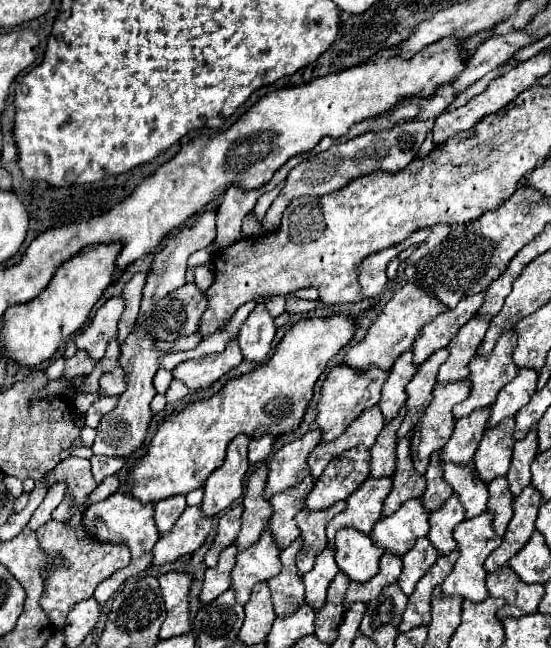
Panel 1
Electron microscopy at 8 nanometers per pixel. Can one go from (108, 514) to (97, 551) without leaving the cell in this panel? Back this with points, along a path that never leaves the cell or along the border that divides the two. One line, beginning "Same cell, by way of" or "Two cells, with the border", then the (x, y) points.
Two cells, with the border (81, 524), (84, 526), (84, 529), (87, 529), (88, 533), (92, 533), (100, 541), (124, 544), (128, 547)

